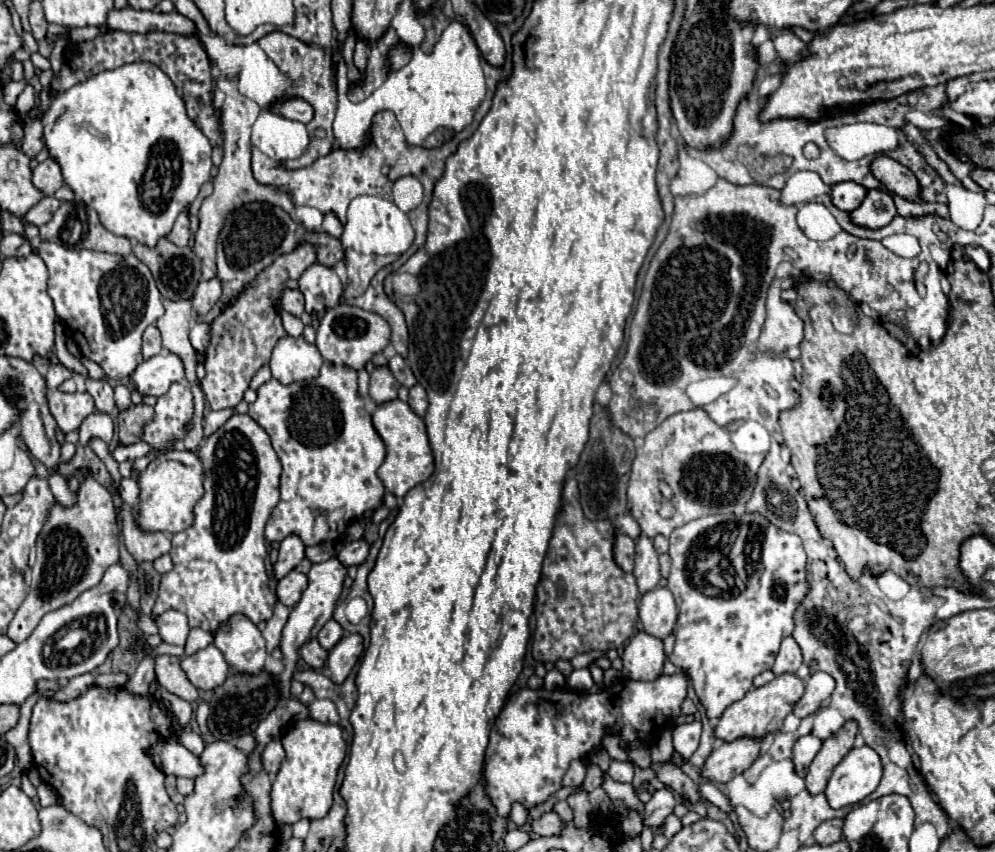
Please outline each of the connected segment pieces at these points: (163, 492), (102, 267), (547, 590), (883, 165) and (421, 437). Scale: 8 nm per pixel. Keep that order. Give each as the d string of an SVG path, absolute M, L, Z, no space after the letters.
M168 450L156 456L150 466L140 474L140 512L136 522L150 532L168 530L172 534L192 526L192 512L200 496L204 496L204 466L196 452L190 450Z
M40 242L36 250L50 272L48 294L54 300L56 314L70 330L72 340L80 346L82 356L100 364L108 378L120 380L124 376L130 376L136 364L140 364L142 360L142 332L164 314L162 296L156 288L150 268L142 264L134 254L116 256L92 250L68 250L54 242Z
M568 476L542 578L536 586L536 630L532 642L536 662L570 660L588 650L620 648L632 636L638 618L638 586L634 576L620 570L614 562L614 536L610 520L592 522L582 514L576 478Z
M886 154L876 156L876 158L870 162L870 172L872 172L874 178L880 180L892 194L904 196L904 198L908 198L908 200L918 200L918 198L920 198L916 176L914 176L906 166L902 166L900 162L892 160L890 156L886 156Z
M400 398L388 404L378 404L372 414L372 420L374 428L386 444L386 458L378 468L378 478L384 482L386 490L390 490L396 498L402 498L410 488L422 484L434 472L434 456L428 442L424 420L408 406L408 402L402 402Z

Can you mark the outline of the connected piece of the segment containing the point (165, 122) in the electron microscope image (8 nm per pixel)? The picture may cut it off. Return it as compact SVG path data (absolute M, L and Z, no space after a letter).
M132 62L132 64L126 64L126 66L120 66L116 70L106 70L106 72L100 72L96 76L92 76L90 80L82 82L82 84L76 84L72 86L70 90L66 92L60 92L52 98L52 104L50 104L50 110L40 118L42 124L44 124L44 138L46 138L46 146L50 150L50 156L58 160L60 168L62 168L62 174L64 174L64 182L88 204L92 206L98 216L100 216L100 222L104 224L106 230L110 230L112 234L118 234L118 236L126 236L130 240L136 240L136 242L142 242L142 244L148 244L148 246L156 246L158 238L166 236L170 230L172 230L172 224L176 220L176 216L186 208L186 204L190 204L198 192L200 192L200 186L204 182L210 180L210 168L212 168L212 160L210 160L210 154L212 154L212 144L208 142L208 138L200 132L200 128L188 118L186 114L186 106L184 106L184 100L180 98L176 86L172 84L172 80L156 66L156 64L150 64L150 62Z

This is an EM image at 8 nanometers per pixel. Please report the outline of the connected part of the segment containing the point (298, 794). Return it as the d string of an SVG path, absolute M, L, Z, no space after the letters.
M312 718L296 720L282 736L286 758L272 784L272 814L276 824L292 824L298 818L324 818L332 806L332 792L338 768L346 756L346 742L340 724L324 724Z

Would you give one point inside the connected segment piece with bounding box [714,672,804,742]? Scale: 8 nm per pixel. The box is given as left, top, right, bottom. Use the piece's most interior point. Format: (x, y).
(762, 710)

